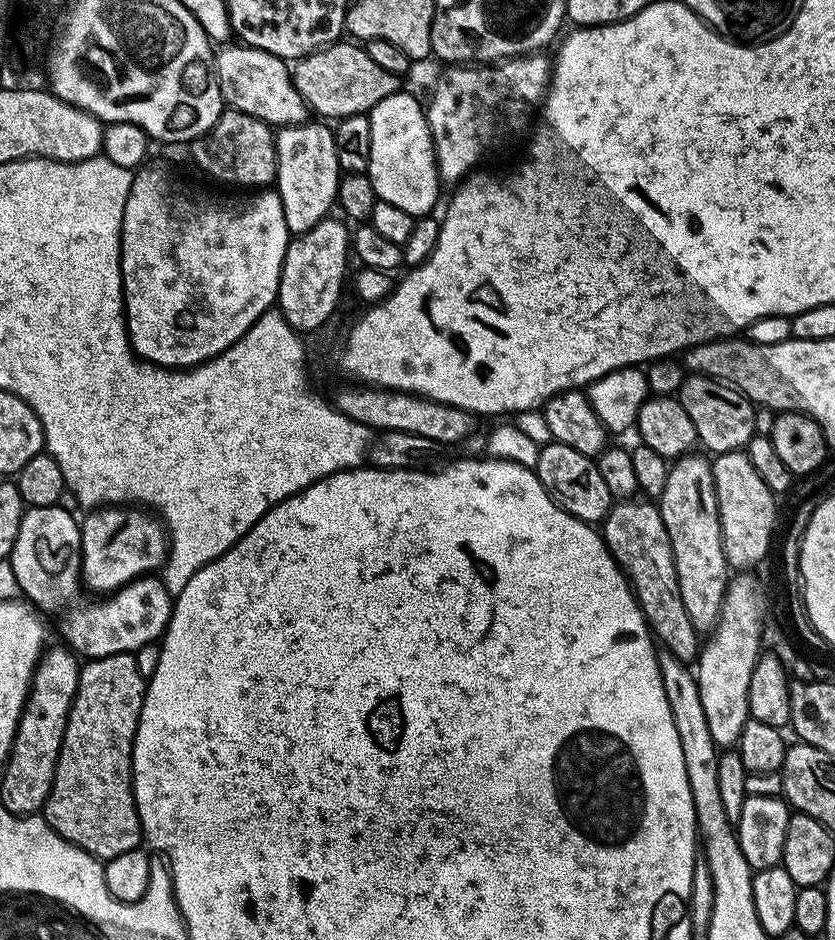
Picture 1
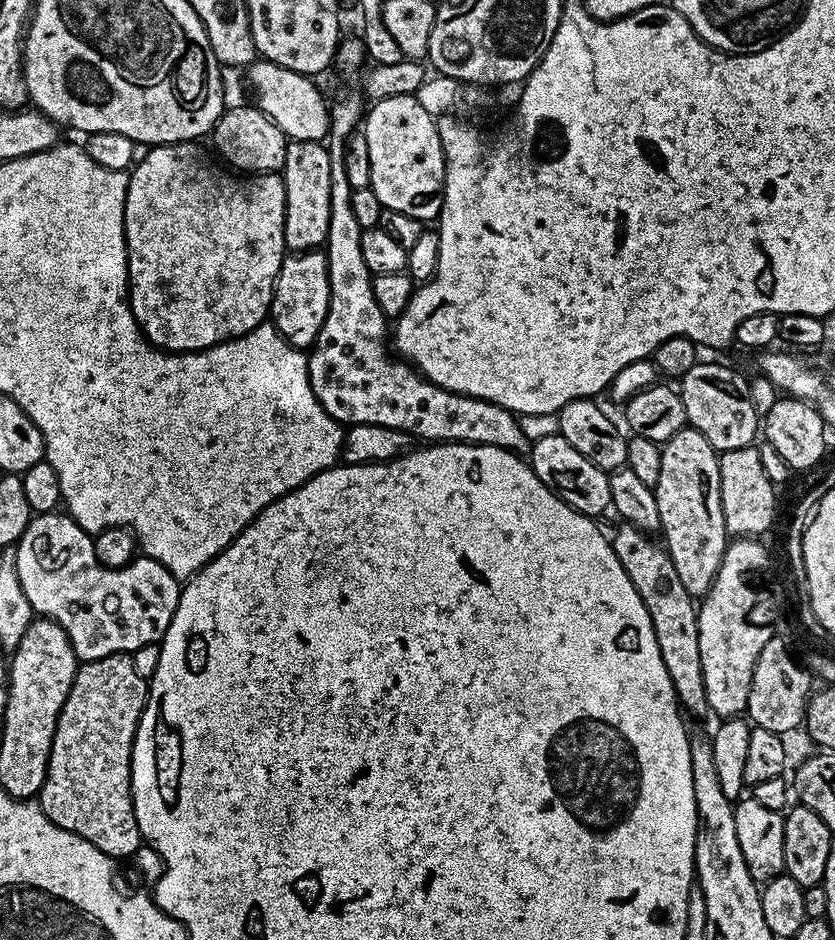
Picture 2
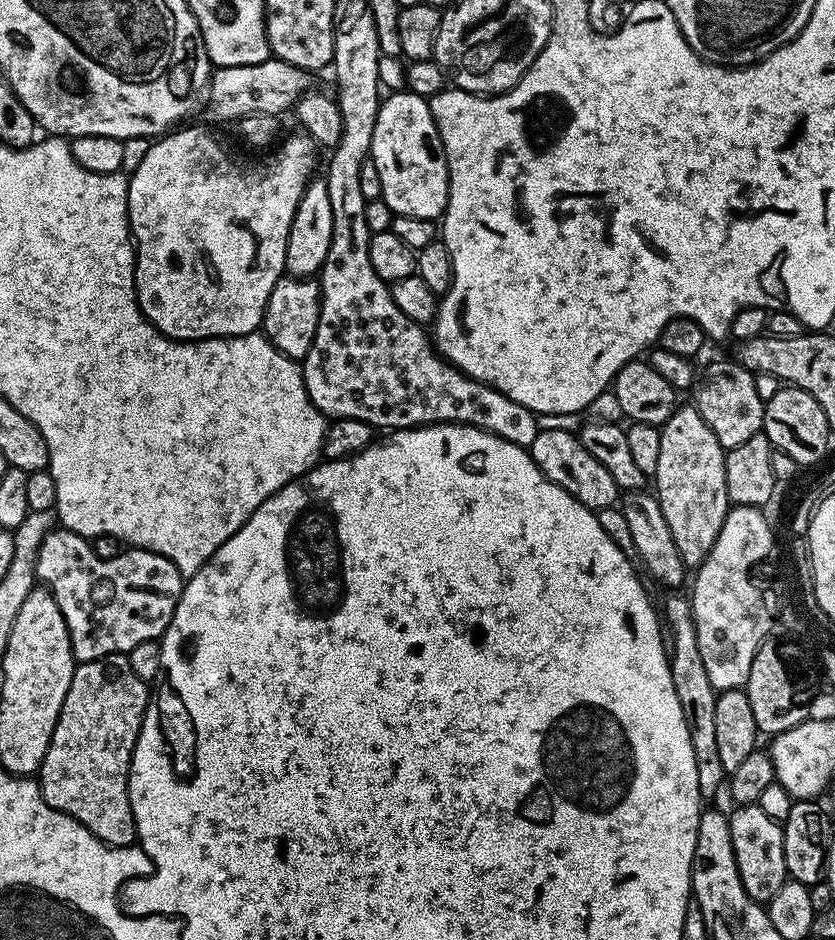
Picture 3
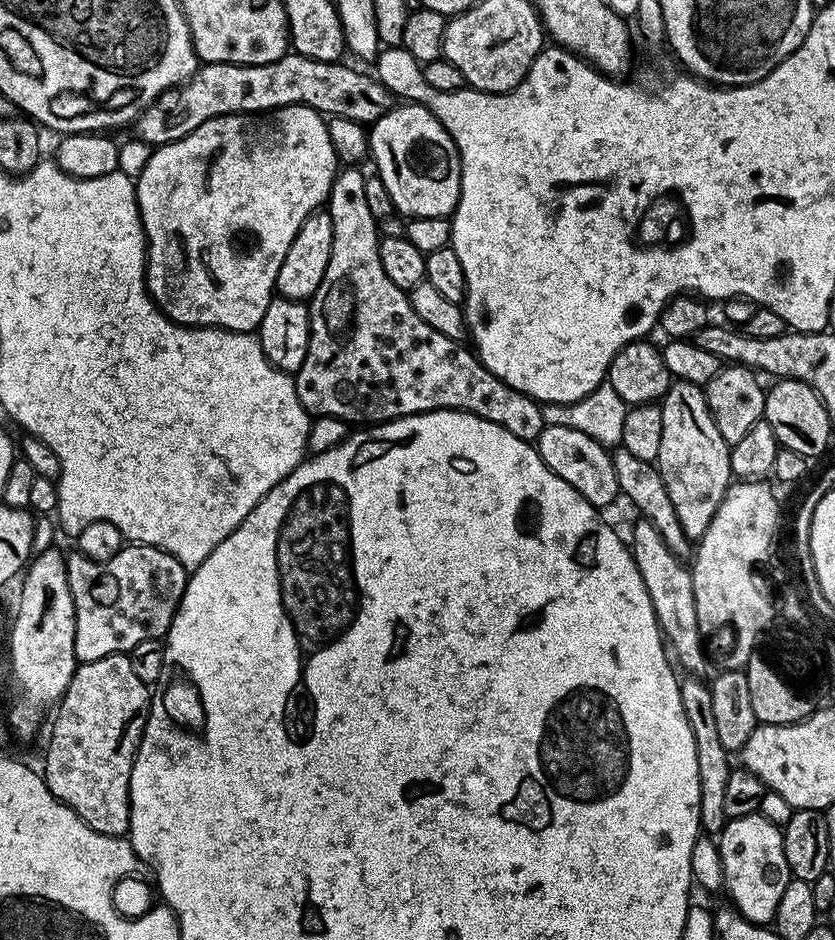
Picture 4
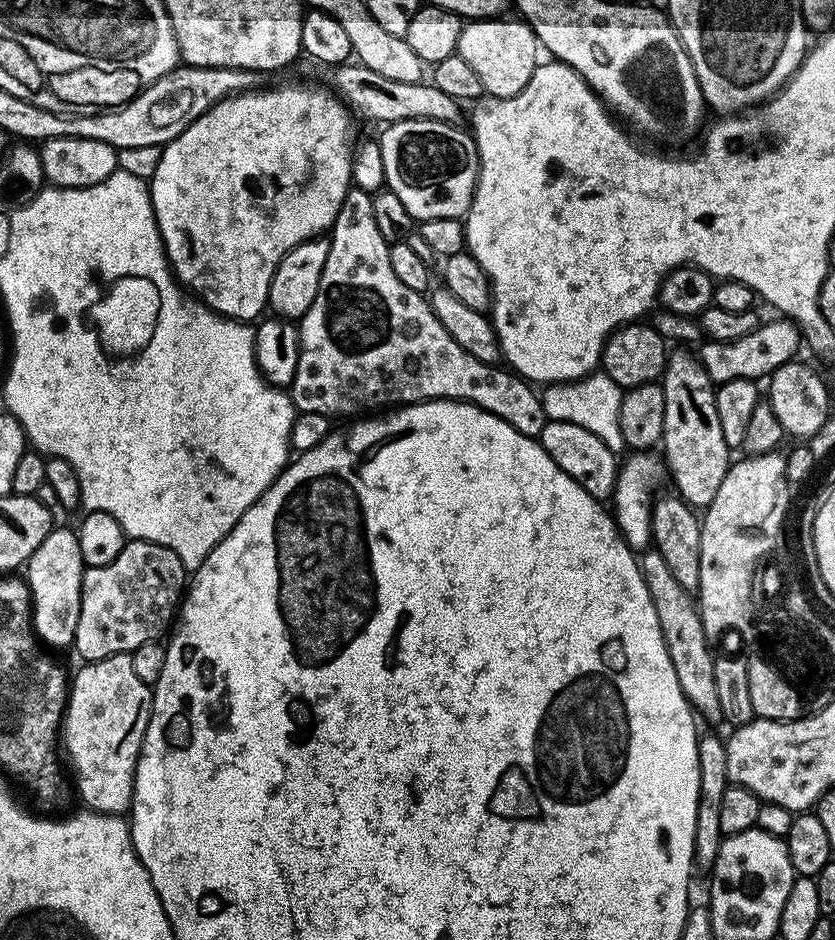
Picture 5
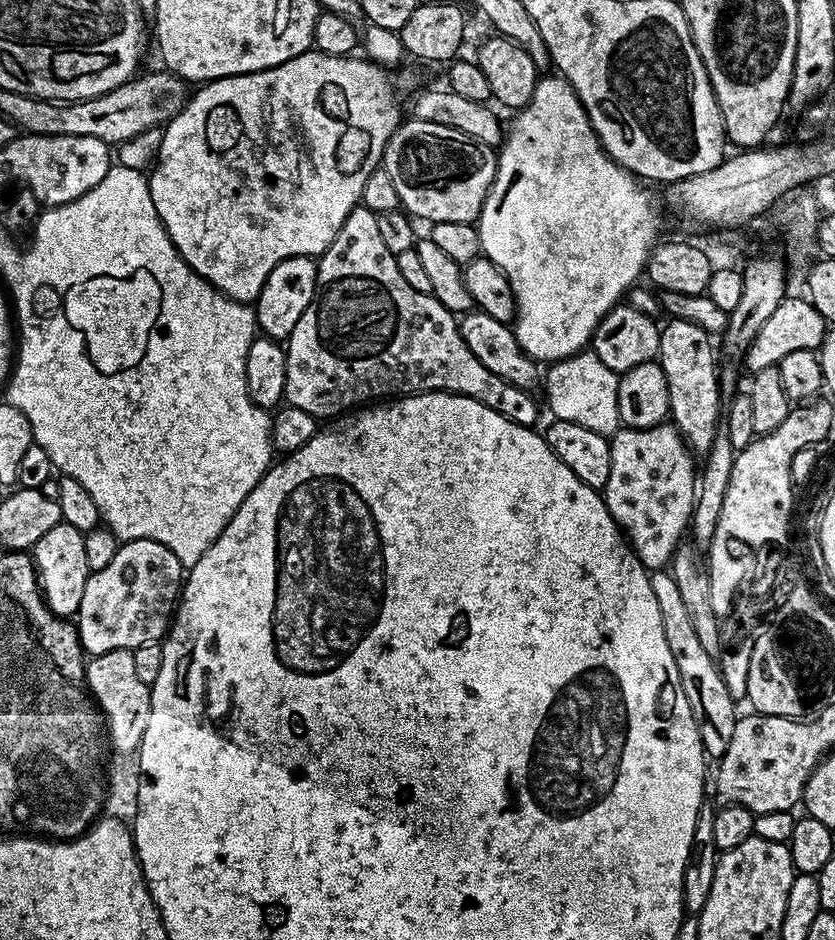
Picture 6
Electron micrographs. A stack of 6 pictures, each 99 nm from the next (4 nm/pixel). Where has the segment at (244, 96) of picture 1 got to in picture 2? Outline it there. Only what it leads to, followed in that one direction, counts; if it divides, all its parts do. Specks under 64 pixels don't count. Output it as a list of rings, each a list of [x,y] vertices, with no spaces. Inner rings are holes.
[[[263,58],[257,59],[247,72],[249,82],[256,87],[255,103],[288,135],[289,141],[327,141],[332,113],[329,101],[324,101],[324,96],[313,77],[279,68],[274,62]]]

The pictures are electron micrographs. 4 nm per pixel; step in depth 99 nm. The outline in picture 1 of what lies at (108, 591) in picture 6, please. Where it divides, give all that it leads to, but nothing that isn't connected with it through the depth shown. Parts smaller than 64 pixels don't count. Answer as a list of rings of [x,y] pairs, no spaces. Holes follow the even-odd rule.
[[[51,504],[50,506],[29,507],[22,518],[22,530],[18,530],[18,542],[14,542],[14,550],[10,557],[10,563],[14,570],[14,578],[18,578],[18,586],[25,601],[31,602],[41,613],[60,612],[67,604],[72,604],[80,596],[82,589],[82,577],[80,574],[80,524],[70,513],[60,504]],[[152,574],[97,600],[100,600],[97,604],[74,605],[60,620],[60,632],[68,639],[67,647],[81,657],[94,660],[123,652],[134,654],[142,646],[157,643],[168,629],[174,603],[163,579]]]

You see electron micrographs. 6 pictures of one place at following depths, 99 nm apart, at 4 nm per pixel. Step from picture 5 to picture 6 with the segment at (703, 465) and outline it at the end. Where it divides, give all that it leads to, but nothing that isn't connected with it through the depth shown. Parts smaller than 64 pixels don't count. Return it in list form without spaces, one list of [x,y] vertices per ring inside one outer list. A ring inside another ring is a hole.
[[[669,319],[667,323],[660,330],[658,363],[662,366],[662,374],[666,374],[666,386],[670,386],[670,420],[693,453],[707,454],[722,414],[720,372],[716,368],[716,352],[712,349],[714,340],[706,330],[702,330],[702,326],[696,326],[694,322]]]

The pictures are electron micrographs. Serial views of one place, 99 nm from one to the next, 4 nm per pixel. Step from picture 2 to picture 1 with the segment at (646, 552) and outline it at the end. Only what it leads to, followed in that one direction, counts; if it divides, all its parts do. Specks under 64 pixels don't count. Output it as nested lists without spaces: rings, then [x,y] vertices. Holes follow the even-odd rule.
[[[629,498],[613,503],[602,521],[602,535],[604,544],[632,585],[644,620],[659,647],[679,660],[695,661],[702,647],[702,636],[694,630],[686,614],[682,590],[678,590],[678,570],[674,566],[670,534],[666,534],[666,522],[662,522],[659,507],[648,498]]]

